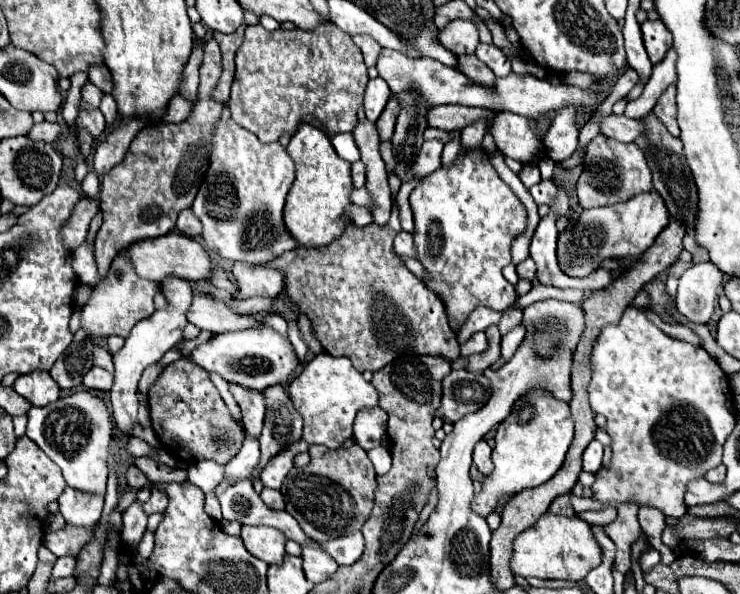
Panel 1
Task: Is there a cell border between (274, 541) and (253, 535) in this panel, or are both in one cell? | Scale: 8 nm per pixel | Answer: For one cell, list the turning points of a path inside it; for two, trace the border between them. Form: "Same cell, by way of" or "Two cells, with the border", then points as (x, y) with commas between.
Same cell, by way of (264, 534)

